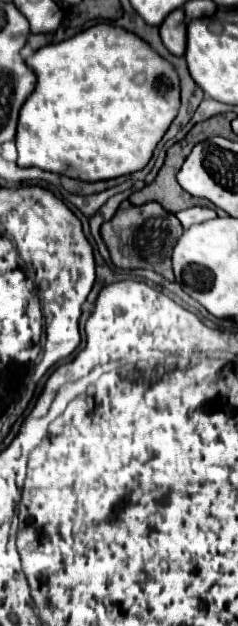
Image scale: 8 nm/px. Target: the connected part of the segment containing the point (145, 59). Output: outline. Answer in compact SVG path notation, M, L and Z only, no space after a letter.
M98 23L66 41L40 47L26 65L36 73L36 89L18 117L18 167L38 167L78 181L102 181L140 171L178 113L180 87L174 67L122 27Z

